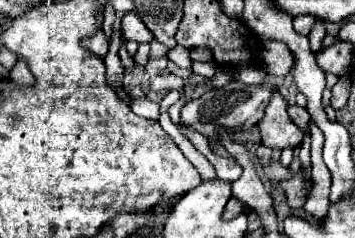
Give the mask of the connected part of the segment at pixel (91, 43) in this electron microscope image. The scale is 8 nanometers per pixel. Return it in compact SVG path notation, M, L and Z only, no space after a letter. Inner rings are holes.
M99 32L99 34L95 34L93 38L85 40L85 48L89 48L91 52L95 52L97 56L103 58L103 56L107 54L107 40L105 40L105 34Z

